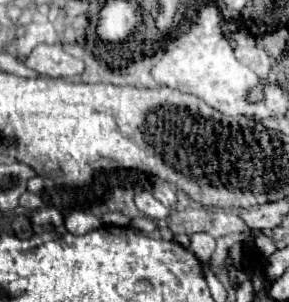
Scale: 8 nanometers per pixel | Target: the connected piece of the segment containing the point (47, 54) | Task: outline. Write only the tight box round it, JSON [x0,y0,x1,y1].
[25,44,85,78]

